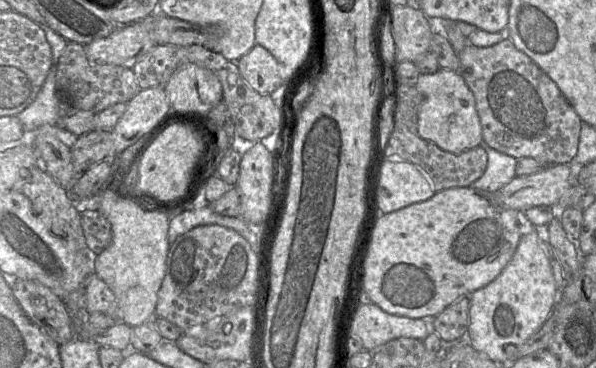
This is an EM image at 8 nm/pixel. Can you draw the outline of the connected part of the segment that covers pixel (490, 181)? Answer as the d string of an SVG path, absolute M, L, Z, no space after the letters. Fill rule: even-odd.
M481 144L487 153L487 167L484 174L471 185L475 189L496 193L516 177L517 159L498 152L487 144Z

